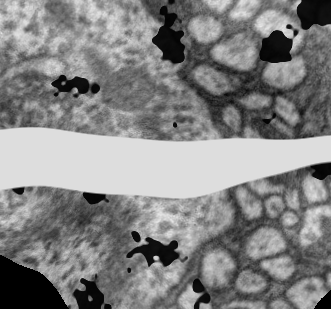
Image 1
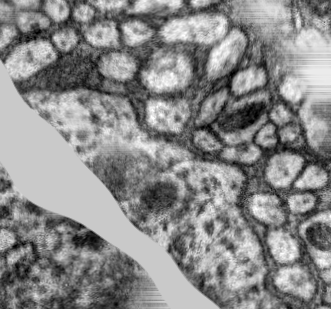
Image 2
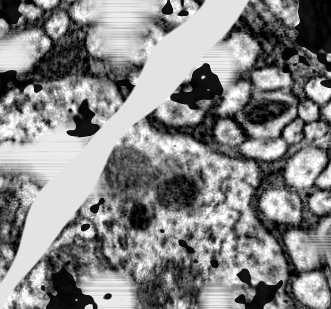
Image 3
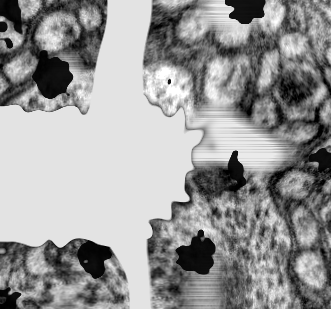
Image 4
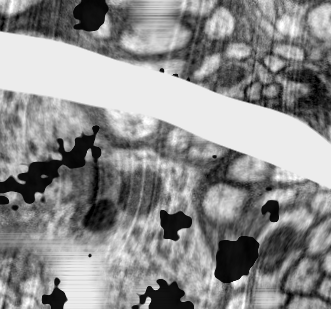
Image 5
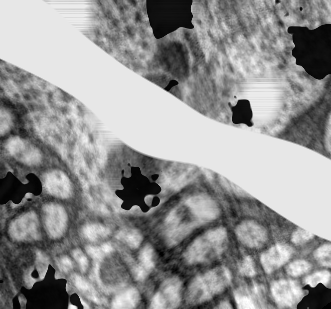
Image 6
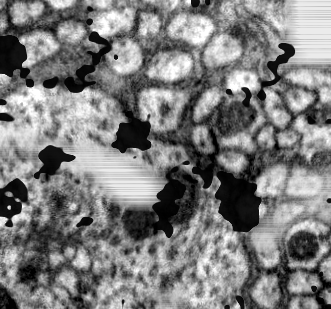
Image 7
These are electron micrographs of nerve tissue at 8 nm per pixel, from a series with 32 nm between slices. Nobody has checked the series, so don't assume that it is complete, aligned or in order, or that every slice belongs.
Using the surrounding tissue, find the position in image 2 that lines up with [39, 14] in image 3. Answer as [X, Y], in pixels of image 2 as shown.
[45, 25]

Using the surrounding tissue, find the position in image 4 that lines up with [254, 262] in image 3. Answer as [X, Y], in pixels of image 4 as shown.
[272, 244]

